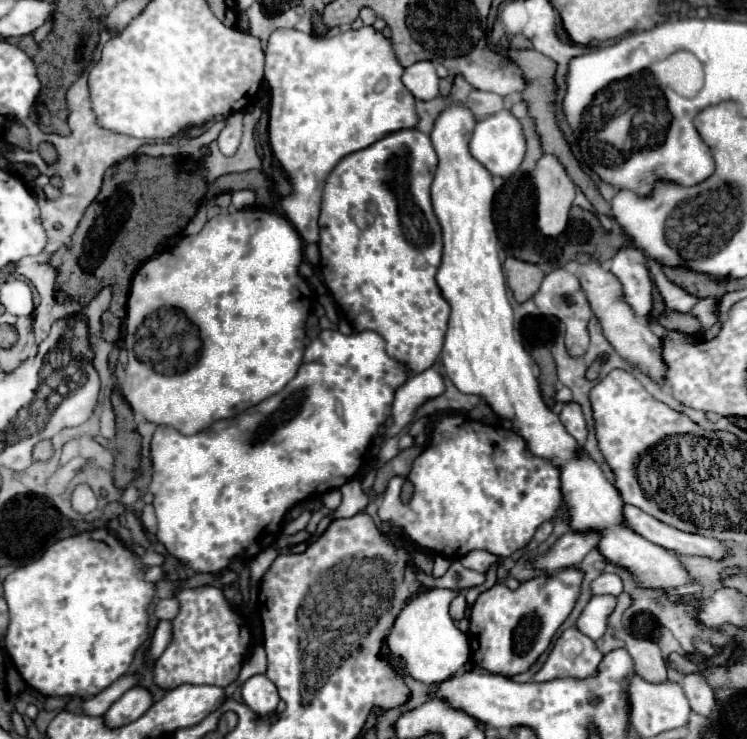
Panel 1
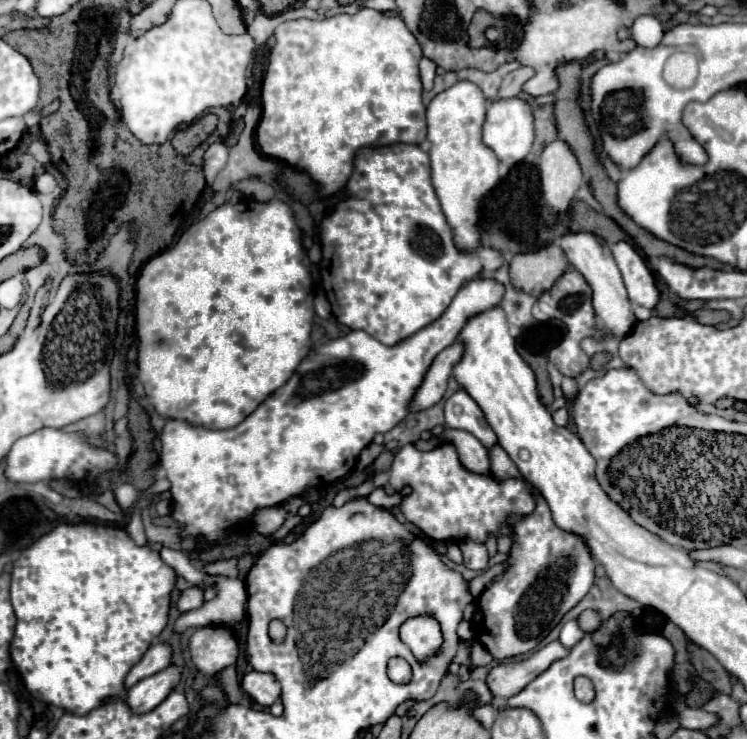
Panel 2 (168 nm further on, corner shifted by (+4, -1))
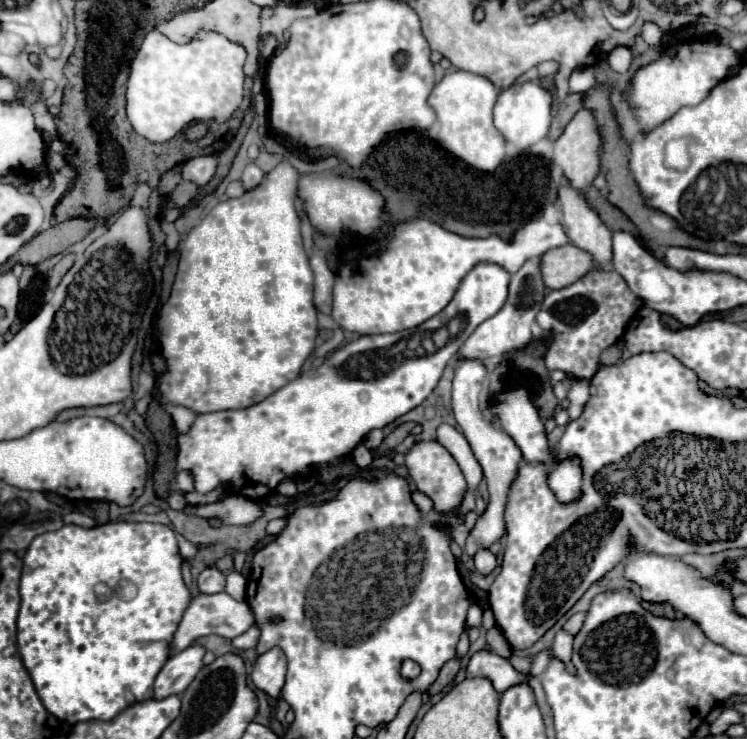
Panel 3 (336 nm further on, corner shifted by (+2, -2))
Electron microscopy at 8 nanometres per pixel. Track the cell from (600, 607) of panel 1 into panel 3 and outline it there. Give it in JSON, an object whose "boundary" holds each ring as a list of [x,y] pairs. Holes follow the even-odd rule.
{"boundary":[[[560,630],[554,638],[554,644],[552,644],[552,652],[556,658],[560,658],[562,662],[570,662],[570,654],[572,654],[572,642],[574,642],[574,636],[566,630]]]}

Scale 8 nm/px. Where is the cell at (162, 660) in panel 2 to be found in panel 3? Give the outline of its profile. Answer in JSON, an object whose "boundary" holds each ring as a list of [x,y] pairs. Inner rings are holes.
{"boundary":[[[218,592],[218,594],[198,594],[190,606],[184,612],[184,618],[170,642],[170,650],[172,652],[182,652],[184,648],[188,648],[196,638],[200,636],[208,636],[208,634],[218,634],[222,638],[236,638],[240,634],[244,634],[250,626],[254,624],[254,614],[250,610],[250,606],[246,602],[238,602],[232,596]]]}

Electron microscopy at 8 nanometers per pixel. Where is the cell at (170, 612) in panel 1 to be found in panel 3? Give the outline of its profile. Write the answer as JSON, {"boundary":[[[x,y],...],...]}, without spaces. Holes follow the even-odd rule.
{"boundary":[[[206,568],[198,576],[198,590],[200,594],[216,594],[222,592],[226,584],[226,576],[218,568]]]}

